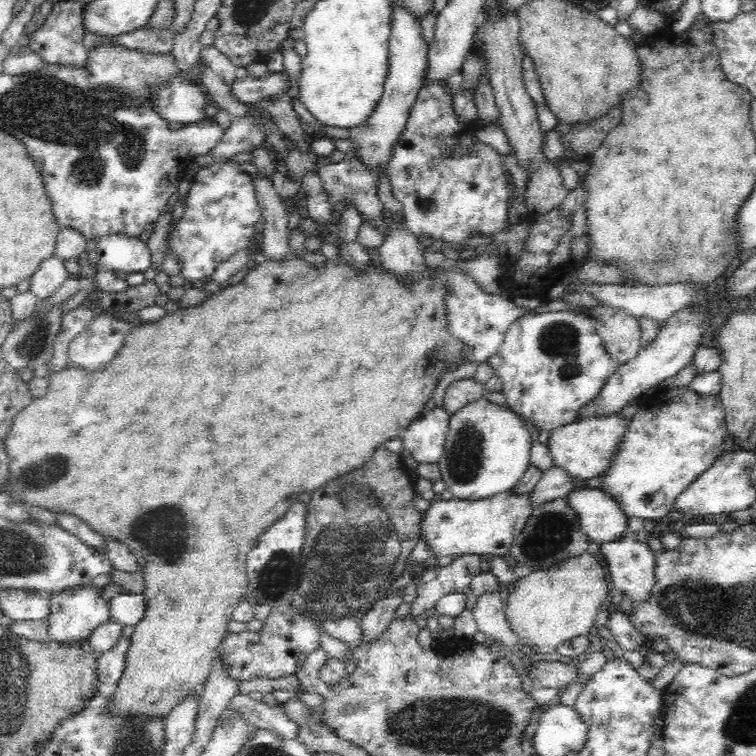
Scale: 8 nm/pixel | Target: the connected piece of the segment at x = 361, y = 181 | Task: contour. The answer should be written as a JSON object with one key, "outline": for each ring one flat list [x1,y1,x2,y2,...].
{"outline":[[347,155,345,159,337,163,328,163,324,166,315,165,310,168,310,173,314,173,318,177,323,191,327,194,327,198,332,203,342,202,345,206,354,207,356,215,360,215,360,221,364,224,372,224,376,228,376,232,385,238,389,235,389,224,384,217,384,205,378,199,376,193,376,177,370,175,358,161,352,159,352,156]]}

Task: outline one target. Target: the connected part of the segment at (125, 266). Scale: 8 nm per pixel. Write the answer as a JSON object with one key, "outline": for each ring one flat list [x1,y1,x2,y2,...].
{"outline":[[111,234,97,242,98,262,108,271,144,272,152,266,148,243,139,236]]}

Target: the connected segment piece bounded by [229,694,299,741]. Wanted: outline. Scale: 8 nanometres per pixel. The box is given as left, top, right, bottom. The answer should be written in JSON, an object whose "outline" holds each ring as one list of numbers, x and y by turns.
{"outline":[[236,695,230,702,233,708,245,708,249,714,249,720,258,729,272,732,284,741,299,741,299,726,292,720,283,706,270,707,264,703,258,703,247,695]]}

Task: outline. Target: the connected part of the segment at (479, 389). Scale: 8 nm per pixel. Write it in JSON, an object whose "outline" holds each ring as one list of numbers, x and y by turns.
{"outline":[[472,378,454,380,444,389,440,408,450,416,468,402,483,398,483,388,484,384,475,382]]}

